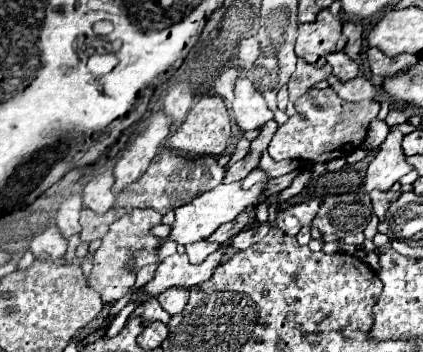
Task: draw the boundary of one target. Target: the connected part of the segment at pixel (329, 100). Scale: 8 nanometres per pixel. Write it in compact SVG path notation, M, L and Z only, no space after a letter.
M332 88L308 90L302 98L296 100L296 116L280 125L268 146L268 154L278 160L304 160L310 164L330 162L334 158L348 156L354 152L366 138L368 124L378 116L380 104L376 100L346 102Z

